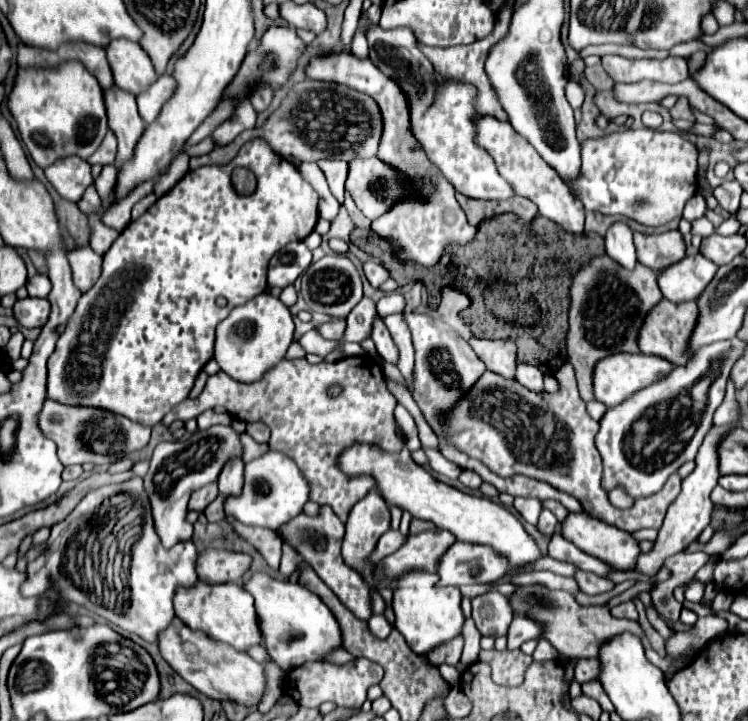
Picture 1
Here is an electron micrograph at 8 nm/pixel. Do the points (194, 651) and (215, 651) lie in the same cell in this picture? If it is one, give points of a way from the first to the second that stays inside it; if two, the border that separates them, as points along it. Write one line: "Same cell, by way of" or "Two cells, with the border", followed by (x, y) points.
Same cell, by way of (204, 653)

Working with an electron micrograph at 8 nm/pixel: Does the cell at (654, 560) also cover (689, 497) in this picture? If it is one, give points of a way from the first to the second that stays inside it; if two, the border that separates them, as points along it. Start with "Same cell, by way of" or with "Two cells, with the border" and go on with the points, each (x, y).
Same cell, by way of (662, 552)

